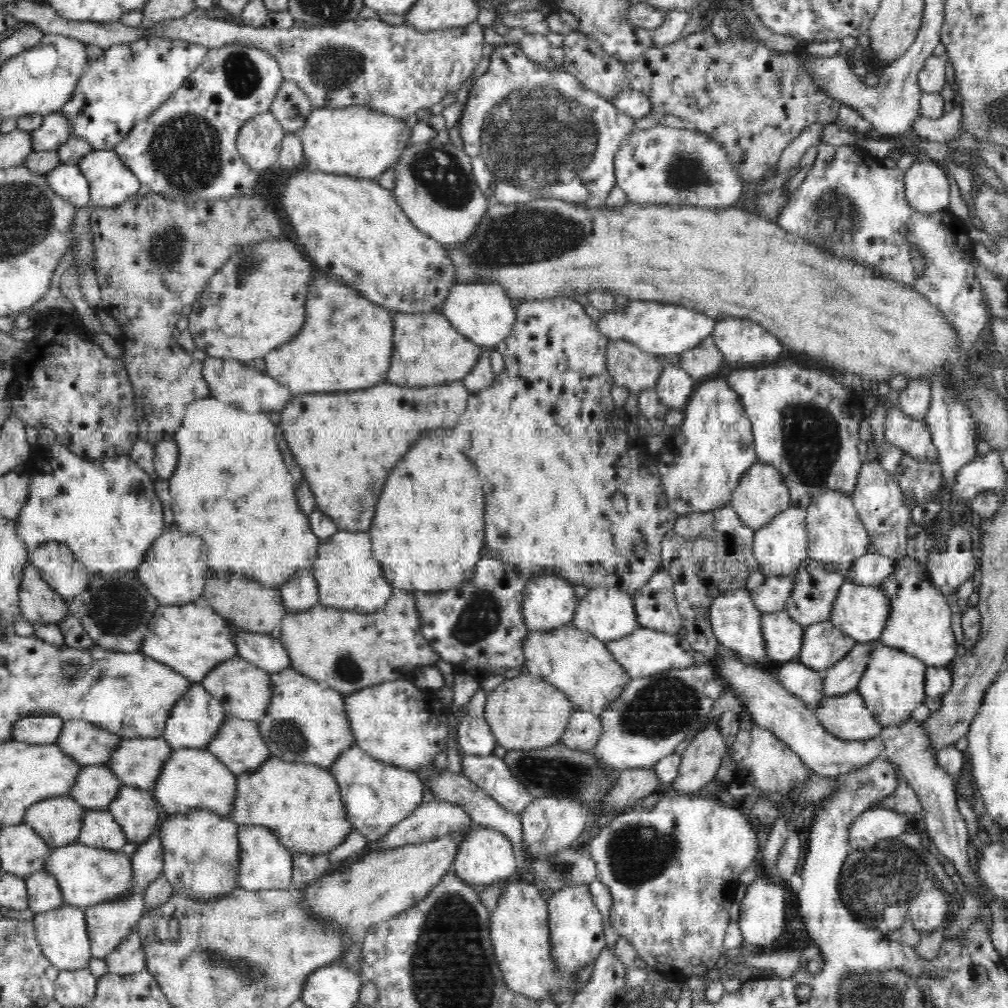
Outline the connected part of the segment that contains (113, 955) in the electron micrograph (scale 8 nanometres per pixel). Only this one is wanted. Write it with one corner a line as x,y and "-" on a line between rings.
133,930
113,950
103,958
108,965
109,973
137,974
146,968
145,949
140,935

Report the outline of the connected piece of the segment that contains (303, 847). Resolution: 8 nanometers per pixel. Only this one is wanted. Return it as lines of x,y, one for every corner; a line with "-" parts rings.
271,757
260,769
237,775
236,806
232,818
237,825
267,826
282,846
300,856
330,853
353,830
346,818
339,784
328,768
315,764
289,763

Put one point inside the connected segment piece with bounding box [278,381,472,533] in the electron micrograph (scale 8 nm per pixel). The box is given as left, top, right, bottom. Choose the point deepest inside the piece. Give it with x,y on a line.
346,443

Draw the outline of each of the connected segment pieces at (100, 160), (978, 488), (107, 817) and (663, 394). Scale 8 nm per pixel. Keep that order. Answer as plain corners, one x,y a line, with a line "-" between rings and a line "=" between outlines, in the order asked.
113,150
86,154
78,166
89,182
90,205
113,207
137,194
141,182
=
991,450
987,455
976,457
962,468
957,474
957,481
954,481
948,492
954,500
964,499
968,502
986,490
992,490
1002,496
1006,483
1007,473
1002,466
1000,453
=
106,808
86,812
82,819
78,843
101,850
118,851
128,842
122,827
=
665,364
654,390
660,398
660,403
670,410
684,406
696,387
692,377
682,370
682,367

